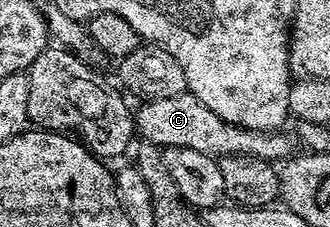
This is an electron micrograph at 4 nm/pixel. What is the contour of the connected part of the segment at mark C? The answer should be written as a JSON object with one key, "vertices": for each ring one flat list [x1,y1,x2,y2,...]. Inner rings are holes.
{"vertices":[[184,93,177,97,161,97,160,99,148,99,138,104,137,110,134,112,136,132,146,142,156,143,158,147,184,147,185,149,197,149,197,153,205,153,212,157,221,155,252,155,258,159,268,161,283,161,292,154,292,140,282,134,282,130,273,131,254,131,253,129,245,129,233,125,229,121,225,121,221,117,217,117,217,113,213,113,213,109,209,109,209,105,201,105,201,101,197,101,197,97,190,93]]}

